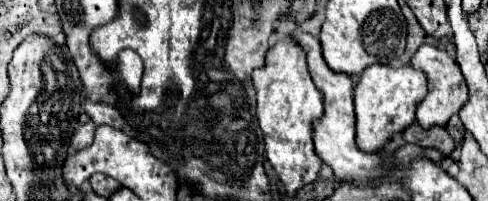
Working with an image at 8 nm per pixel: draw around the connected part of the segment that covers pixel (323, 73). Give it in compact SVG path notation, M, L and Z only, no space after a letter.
M294 30L290 32L292 40L296 44L302 46L302 50L306 52L308 56L308 68L310 68L310 74L312 74L312 80L316 82L316 88L322 92L324 96L324 114L312 122L312 134L314 134L314 150L316 154L322 158L322 162L326 162L334 174L338 178L344 178L348 174L354 174L354 176L362 176L362 178L368 178L370 184L378 182L380 176L382 176L382 154L364 154L362 150L358 150L358 146L355 143L355 110L354 110L354 84L352 80L348 78L346 82L336 82L336 72L328 68L328 64L324 62L322 58L322 48L320 48L320 40L302 32L302 30Z

